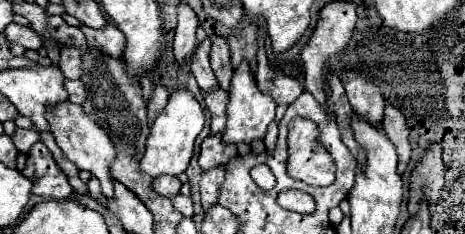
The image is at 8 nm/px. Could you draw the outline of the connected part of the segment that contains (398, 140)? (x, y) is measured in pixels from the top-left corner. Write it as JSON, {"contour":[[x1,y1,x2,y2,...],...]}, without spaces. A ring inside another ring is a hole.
{"contour":[[384,117,384,131,388,135,388,139,394,143,396,151,398,151,398,173,404,175,410,155,412,155,412,147,408,143,408,127,404,117]]}

